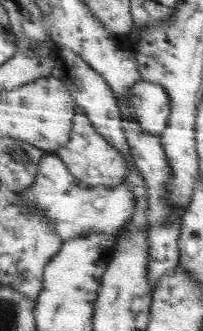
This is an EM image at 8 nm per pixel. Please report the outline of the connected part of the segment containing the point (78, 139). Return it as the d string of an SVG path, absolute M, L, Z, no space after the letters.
M83 107L77 109L76 116L76 128L73 129L72 141L60 147L55 153L69 166L70 172L75 177L79 176L80 183L90 187L117 187L125 183L132 167L128 165L128 158L124 156L123 150L109 142L105 135L97 132L92 119L88 117Z

